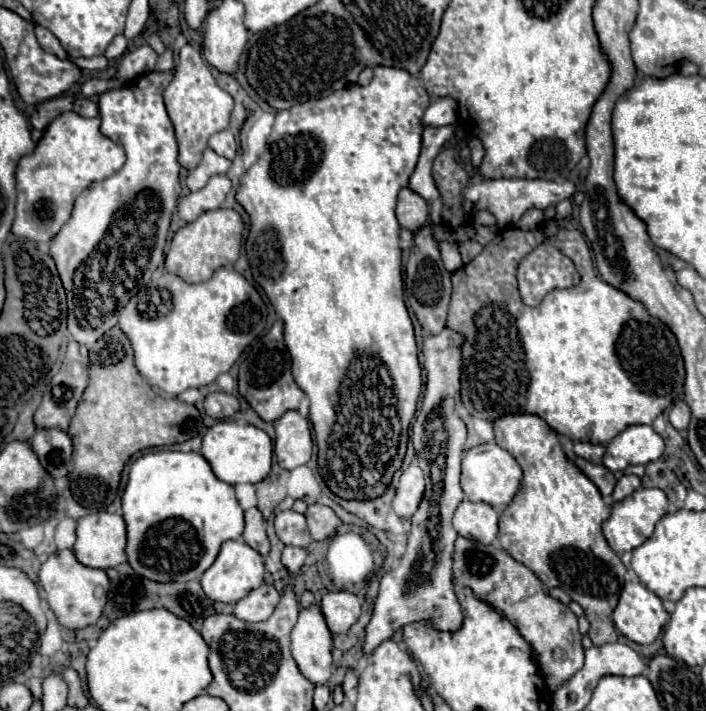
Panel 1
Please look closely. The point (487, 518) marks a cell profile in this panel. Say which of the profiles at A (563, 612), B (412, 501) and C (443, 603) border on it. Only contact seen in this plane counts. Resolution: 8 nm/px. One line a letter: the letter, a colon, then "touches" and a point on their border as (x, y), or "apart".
A: touches (477, 541)
B: apart
C: touches (453, 515)

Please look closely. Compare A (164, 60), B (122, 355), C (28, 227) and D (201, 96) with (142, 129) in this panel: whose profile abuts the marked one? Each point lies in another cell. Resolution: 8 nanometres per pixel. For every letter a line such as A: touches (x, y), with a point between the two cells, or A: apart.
A: touches (164, 71)
B: touches (104, 333)
C: touches (96, 180)
D: touches (170, 118)

